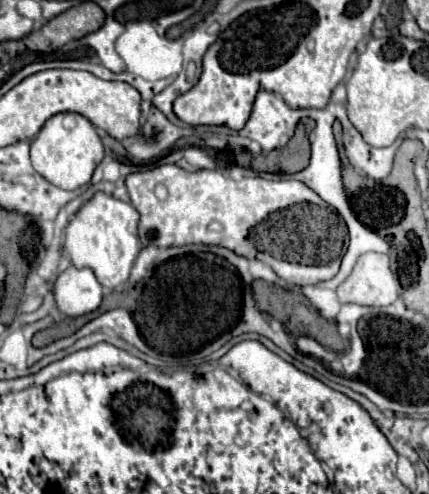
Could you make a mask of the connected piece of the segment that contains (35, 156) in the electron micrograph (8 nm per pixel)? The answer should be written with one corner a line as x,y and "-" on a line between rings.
56,113
52,115
36,139
30,143
30,161
32,167
52,185
60,189
80,189
90,183
90,177
96,165
104,157
102,141
96,133
96,127
78,113

